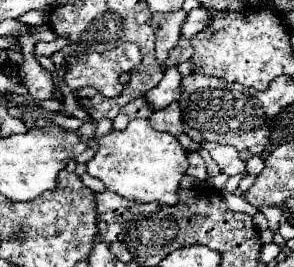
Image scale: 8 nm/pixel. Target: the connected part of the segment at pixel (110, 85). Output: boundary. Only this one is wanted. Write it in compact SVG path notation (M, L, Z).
M124 43L122 47L106 53L72 57L70 71L66 73L66 83L70 89L90 85L104 97L118 97L122 93L120 75L136 71L140 61L142 57L134 43Z

